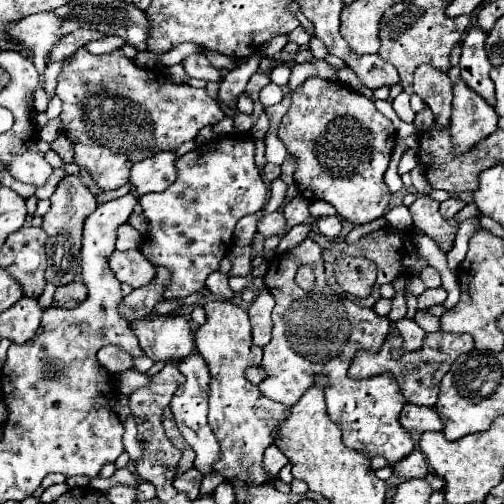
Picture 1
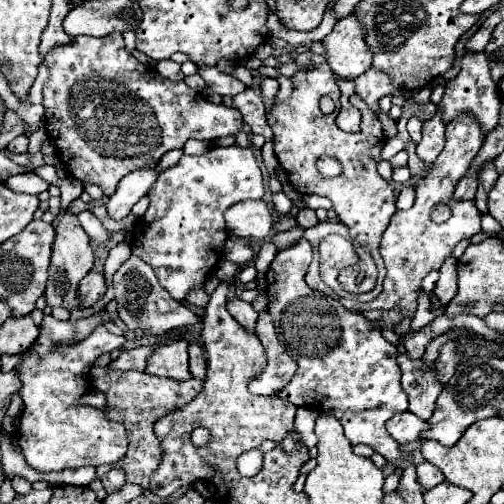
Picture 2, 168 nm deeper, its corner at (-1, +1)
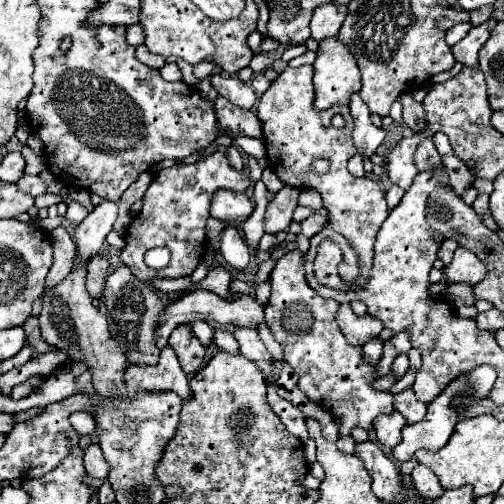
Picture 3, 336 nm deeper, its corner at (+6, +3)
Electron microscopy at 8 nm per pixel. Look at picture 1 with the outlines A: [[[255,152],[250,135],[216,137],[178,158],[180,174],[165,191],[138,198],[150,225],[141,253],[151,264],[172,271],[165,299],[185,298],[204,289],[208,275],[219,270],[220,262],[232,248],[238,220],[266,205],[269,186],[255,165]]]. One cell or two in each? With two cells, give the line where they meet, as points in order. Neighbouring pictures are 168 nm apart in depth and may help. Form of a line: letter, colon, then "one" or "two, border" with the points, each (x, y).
A: one

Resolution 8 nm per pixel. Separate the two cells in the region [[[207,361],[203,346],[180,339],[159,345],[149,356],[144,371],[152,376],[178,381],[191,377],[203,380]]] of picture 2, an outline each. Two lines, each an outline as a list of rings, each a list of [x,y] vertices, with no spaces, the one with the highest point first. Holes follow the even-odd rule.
[[[180,339],[159,345],[149,356],[144,371],[160,378],[189,380],[192,377],[189,368],[189,344],[186,339]]]
[[[190,343],[188,346],[189,368],[193,378],[203,380],[206,377],[207,357],[204,347],[199,344]]]

